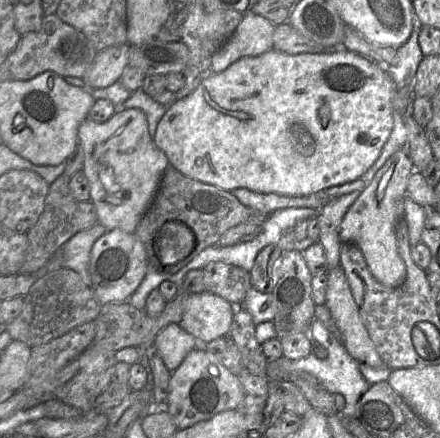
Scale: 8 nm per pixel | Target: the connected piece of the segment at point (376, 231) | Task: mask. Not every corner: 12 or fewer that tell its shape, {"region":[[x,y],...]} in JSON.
{"region":[[393,153],[349,207],[340,241],[391,288],[407,276],[395,228],[414,170]]}

